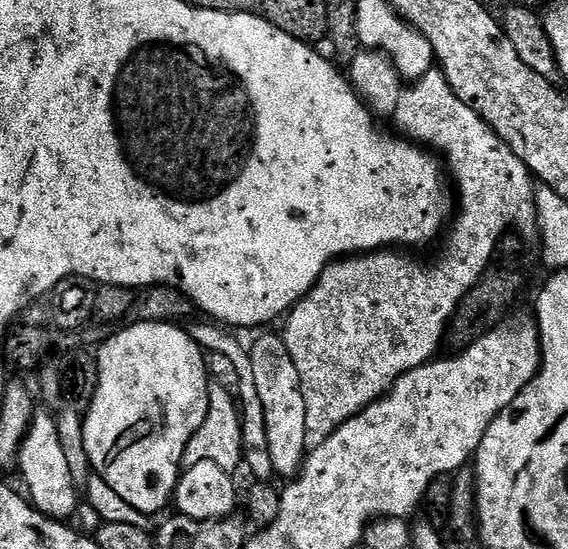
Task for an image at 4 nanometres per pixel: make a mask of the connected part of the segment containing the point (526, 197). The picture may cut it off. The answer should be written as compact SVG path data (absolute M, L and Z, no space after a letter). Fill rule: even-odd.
M432 67L421 80L415 81L414 86L405 91L402 98L398 98L394 123L400 127L398 132L401 137L427 146L442 157L447 175L454 181L458 211L451 221L443 241L444 249L432 272L408 256L399 256L396 250L334 260L287 317L288 325L282 331L282 339L290 350L290 358L294 358L294 366L298 366L298 378L306 398L306 446L309 450L322 446L322 442L326 442L334 430L379 400L402 374L421 368L439 353L436 351L440 343L446 340L457 306L481 276L489 271L488 263L492 255L497 255L506 233L515 224L535 225L538 220L532 173L520 161L518 154L510 150L508 143L474 109L458 99L439 67Z

